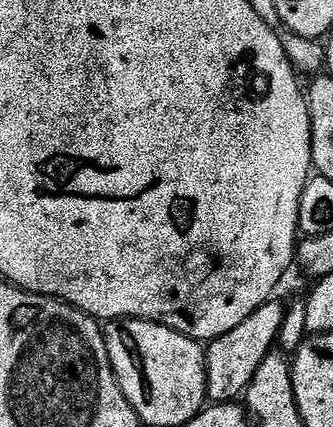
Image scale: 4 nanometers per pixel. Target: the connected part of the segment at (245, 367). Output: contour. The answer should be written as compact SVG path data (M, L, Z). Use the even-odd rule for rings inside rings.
M272 299L257 307L257 311L253 311L245 323L233 327L233 331L221 335L206 346L207 396L212 402L231 403L246 394L262 361L276 348L286 315L284 302Z

